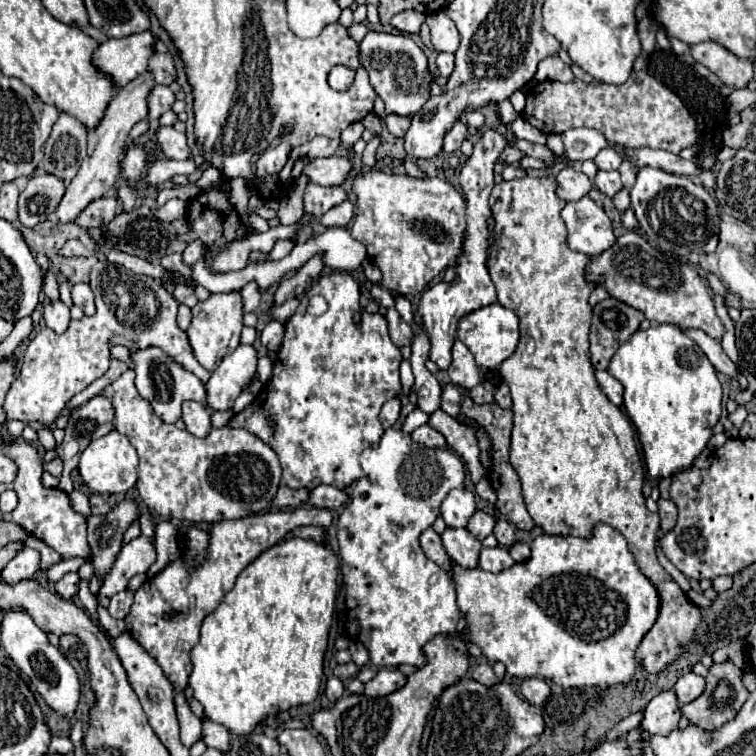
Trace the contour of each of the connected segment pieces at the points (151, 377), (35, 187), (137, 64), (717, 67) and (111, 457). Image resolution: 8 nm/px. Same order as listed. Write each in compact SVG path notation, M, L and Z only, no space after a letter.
M156 347L130 349L130 359L132 359L132 369L136 373L134 381L136 389L140 397L144 397L152 405L152 411L156 413L156 417L160 417L160 421L176 423L182 417L184 401L198 401L206 405L206 391L202 381L196 375L188 373L180 363L172 361L172 357L168 357L168 353L164 353L162 349Z
M34 175L30 177L26 189L18 199L18 217L22 227L36 227L46 221L50 213L56 211L56 205L64 197L64 183L54 175Z
M144 31L100 43L92 55L92 63L100 73L110 77L116 87L124 87L148 69L152 53L154 37L150 31Z
M716 41L690 45L690 55L696 63L702 63L712 73L716 73L726 85L732 85L736 89L744 89L746 83L754 77L752 61L736 57Z
M116 429L108 435L92 441L82 453L80 453L80 465L78 471L86 481L86 487L90 493L100 495L114 495L114 493L126 493L136 483L136 469L138 469L138 455L136 449L130 445L128 437L118 433Z

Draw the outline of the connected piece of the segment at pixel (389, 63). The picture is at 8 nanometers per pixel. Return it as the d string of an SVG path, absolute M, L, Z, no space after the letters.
M368 31L360 43L360 61L370 75L370 83L376 95L384 101L386 113L412 117L430 97L432 73L424 51L408 35L390 35Z

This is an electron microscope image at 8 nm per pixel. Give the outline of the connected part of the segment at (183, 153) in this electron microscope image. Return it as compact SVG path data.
M160 127L156 131L156 143L166 159L182 161L182 159L190 157L190 149L186 145L186 135L178 133L174 127Z

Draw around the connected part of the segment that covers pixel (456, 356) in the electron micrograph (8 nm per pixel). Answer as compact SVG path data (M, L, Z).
M454 341L452 347L452 365L448 367L448 375L454 385L462 389L472 389L480 383L480 369L474 361L474 355L462 341Z

